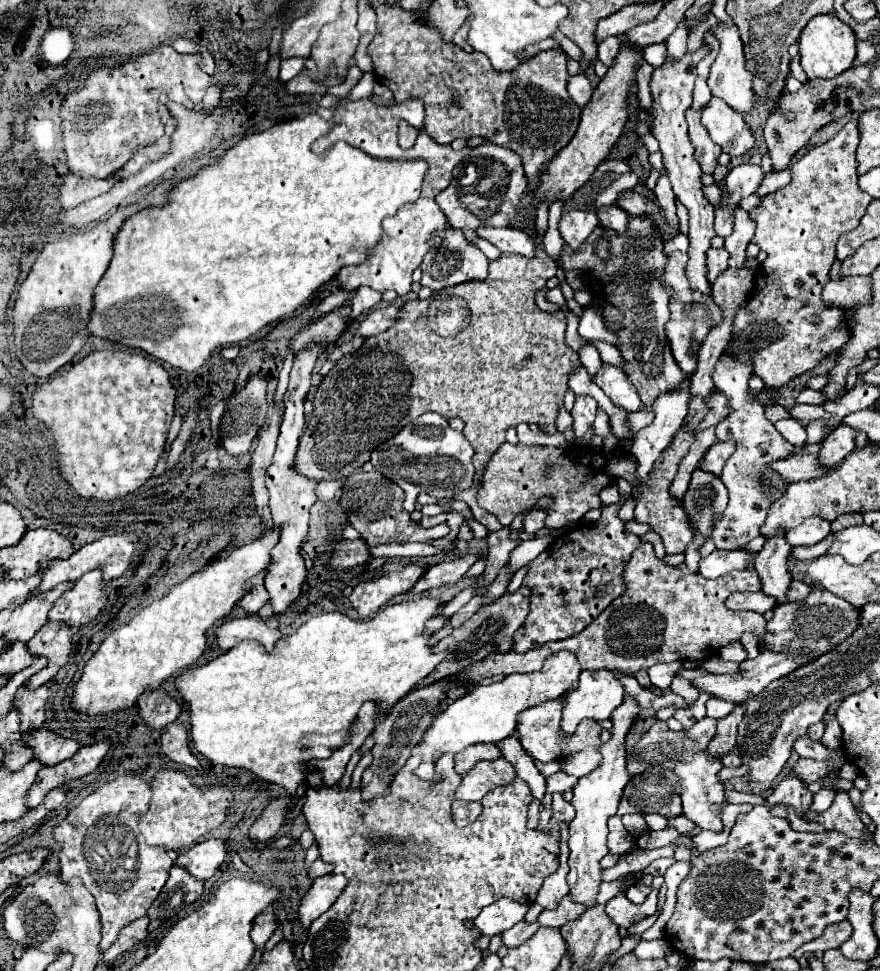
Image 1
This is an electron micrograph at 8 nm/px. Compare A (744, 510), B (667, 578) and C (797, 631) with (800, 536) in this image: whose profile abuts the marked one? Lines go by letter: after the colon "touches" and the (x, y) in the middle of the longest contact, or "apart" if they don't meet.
A: apart
B: apart
C: apart

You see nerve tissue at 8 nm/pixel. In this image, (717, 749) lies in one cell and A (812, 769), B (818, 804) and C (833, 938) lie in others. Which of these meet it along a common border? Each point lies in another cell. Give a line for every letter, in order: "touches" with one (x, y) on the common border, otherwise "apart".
A: apart
B: apart
C: apart

